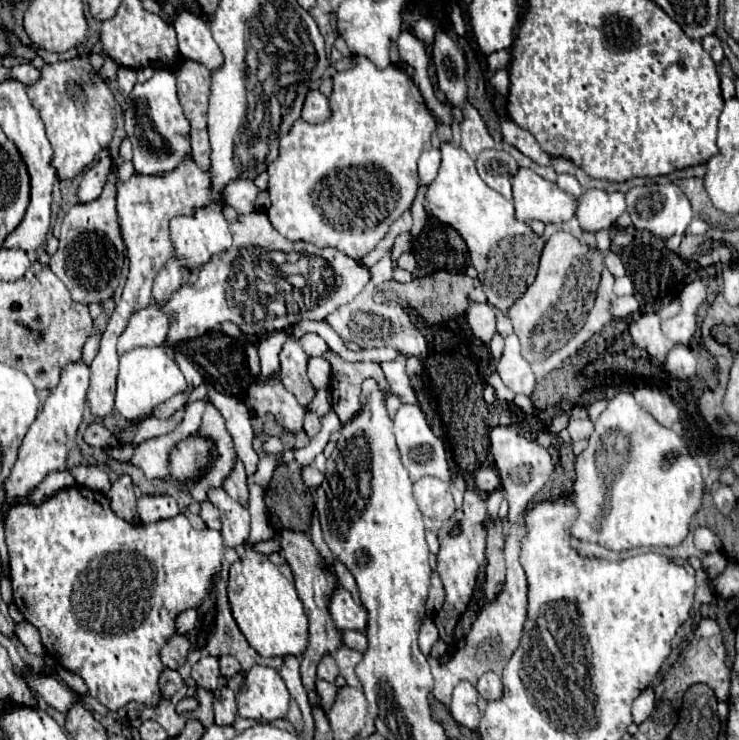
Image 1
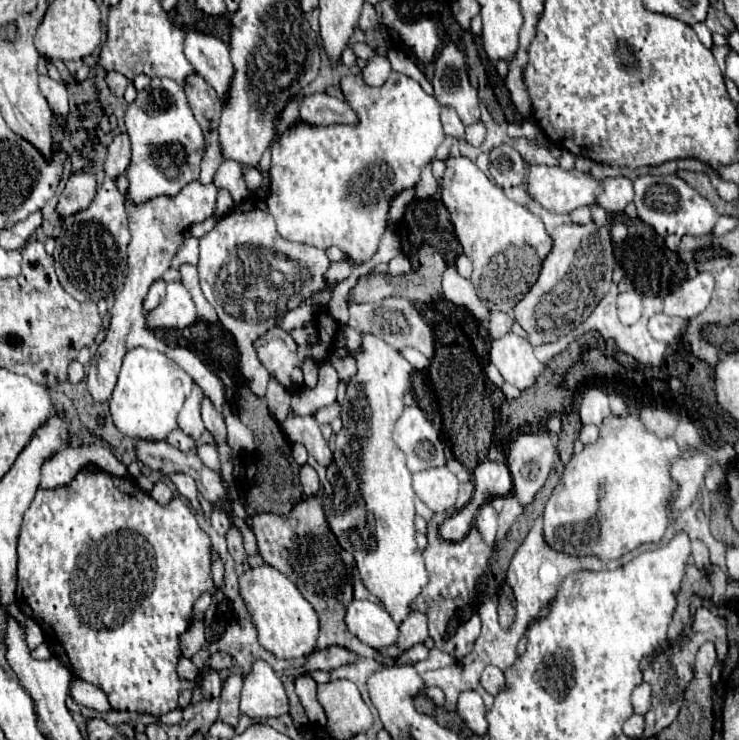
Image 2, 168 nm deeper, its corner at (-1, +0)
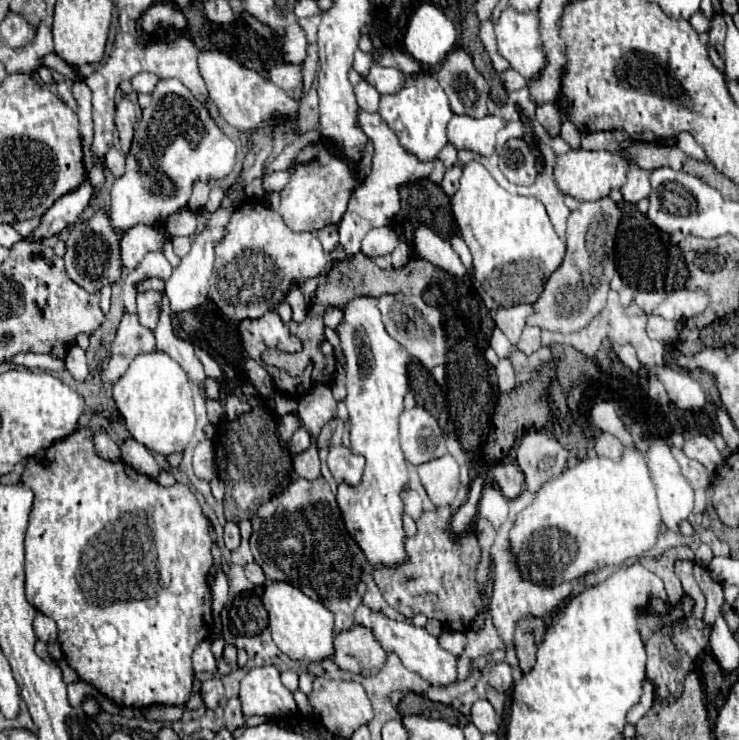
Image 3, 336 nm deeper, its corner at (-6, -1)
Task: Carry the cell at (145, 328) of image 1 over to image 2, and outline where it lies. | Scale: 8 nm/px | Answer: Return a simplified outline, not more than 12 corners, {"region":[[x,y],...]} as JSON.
{"region":[[167,283],[165,301],[145,315],[149,331],[197,321],[183,283]]}

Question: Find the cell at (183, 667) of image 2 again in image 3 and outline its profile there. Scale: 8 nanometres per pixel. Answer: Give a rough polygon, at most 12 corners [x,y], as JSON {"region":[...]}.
{"region":[[208,640],[194,650],[196,674],[216,672],[216,658]]}

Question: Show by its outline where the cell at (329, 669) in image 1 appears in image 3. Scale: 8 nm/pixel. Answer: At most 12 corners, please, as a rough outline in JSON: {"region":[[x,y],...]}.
{"region":[[352,624],[336,636],[336,664],[372,676],[388,652],[370,628]]}

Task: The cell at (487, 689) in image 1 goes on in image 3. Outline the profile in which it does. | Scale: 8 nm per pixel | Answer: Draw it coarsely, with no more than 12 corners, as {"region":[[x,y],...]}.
{"region":[[506,662],[492,666],[490,686],[510,692],[512,668]]}

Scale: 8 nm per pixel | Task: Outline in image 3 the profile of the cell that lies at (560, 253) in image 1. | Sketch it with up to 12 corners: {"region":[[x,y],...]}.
{"region":[[580,202],[528,326],[576,332],[606,306],[620,208]]}

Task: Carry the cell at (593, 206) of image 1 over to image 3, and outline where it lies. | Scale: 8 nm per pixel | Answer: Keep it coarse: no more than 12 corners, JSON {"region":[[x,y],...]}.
{"region":[[632,166],[622,196],[638,204],[650,194],[650,170]]}

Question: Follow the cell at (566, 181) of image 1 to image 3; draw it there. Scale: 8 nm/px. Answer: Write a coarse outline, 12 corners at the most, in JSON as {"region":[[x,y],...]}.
{"region":[[564,120],[560,136],[576,150],[580,148],[580,128]]}

